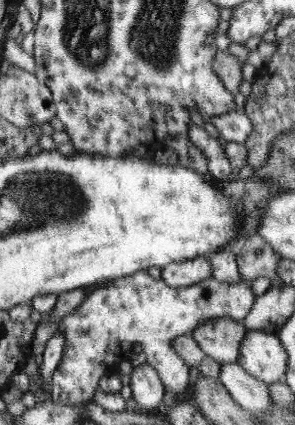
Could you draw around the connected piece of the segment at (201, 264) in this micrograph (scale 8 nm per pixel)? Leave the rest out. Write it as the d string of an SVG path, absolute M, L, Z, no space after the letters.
M208 257L172 262L161 268L161 279L173 288L183 288L197 284L212 276Z

